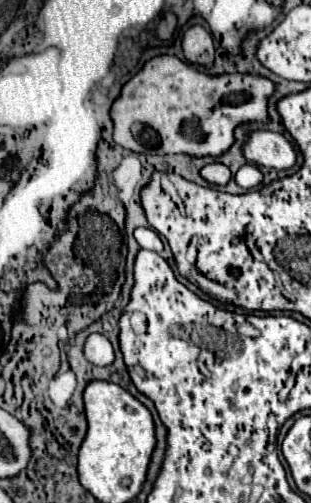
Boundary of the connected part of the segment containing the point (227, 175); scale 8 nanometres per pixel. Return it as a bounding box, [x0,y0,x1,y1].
[201,162,231,186]

